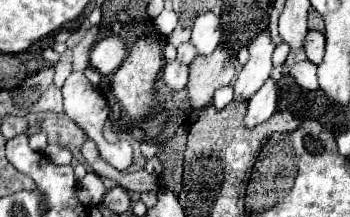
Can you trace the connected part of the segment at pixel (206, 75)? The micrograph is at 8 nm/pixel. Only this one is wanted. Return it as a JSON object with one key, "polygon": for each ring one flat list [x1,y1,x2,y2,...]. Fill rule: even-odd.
{"polygon":[[222,45,212,55,198,55,190,63,188,95,194,109,202,109,212,103,212,95,218,87,228,85,234,77,234,53]]}

